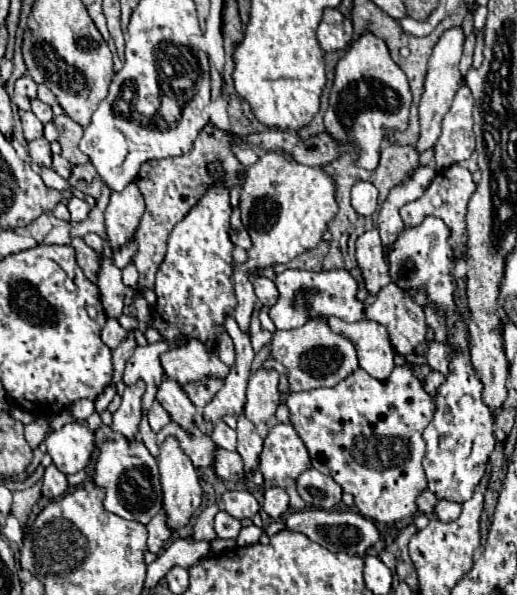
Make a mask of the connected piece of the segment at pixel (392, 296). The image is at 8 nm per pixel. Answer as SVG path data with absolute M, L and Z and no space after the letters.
M392 282L382 286L376 300L364 310L364 314L368 320L374 320L388 330L390 342L400 354L410 354L424 342L424 310L416 302L406 302L406 298L402 298L402 290Z

